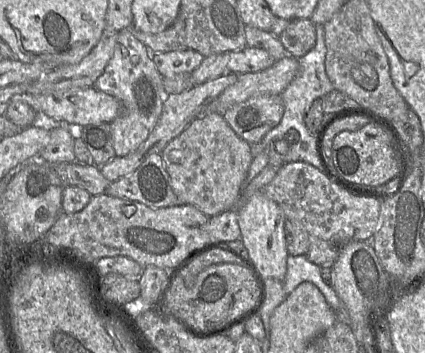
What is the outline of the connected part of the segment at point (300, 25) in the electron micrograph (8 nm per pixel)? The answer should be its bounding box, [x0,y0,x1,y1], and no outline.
[279,19,315,59]

